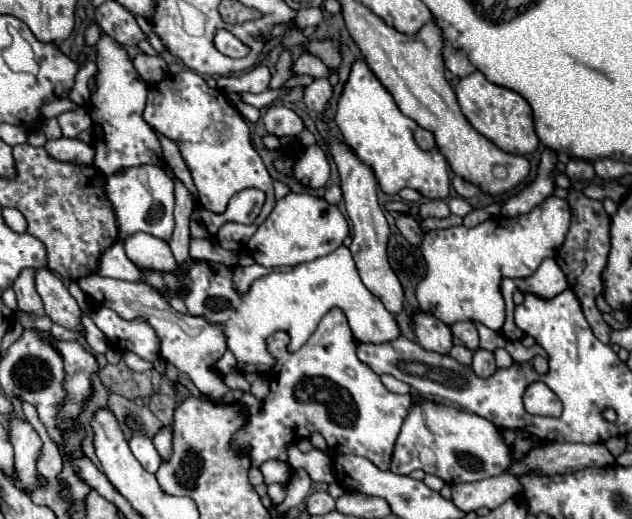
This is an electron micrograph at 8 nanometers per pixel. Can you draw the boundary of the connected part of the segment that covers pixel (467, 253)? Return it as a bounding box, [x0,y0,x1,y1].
[416,195,568,331]

